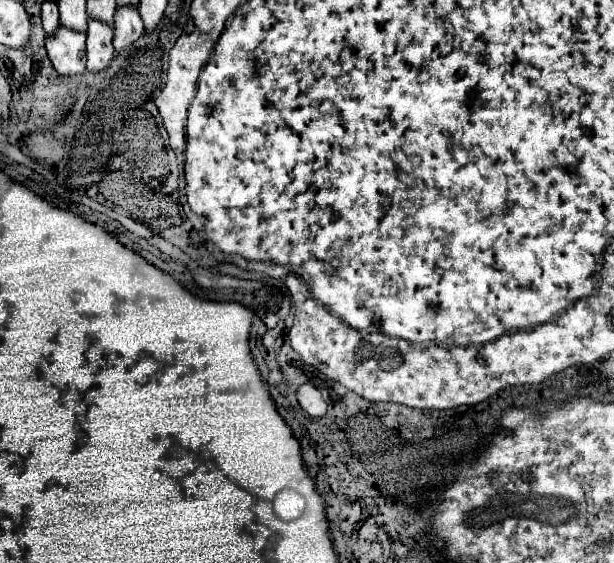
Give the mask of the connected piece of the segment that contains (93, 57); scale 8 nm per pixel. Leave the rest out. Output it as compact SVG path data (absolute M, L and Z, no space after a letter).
M89 19L87 27L87 69L101 71L113 59L113 27L99 23L99 19Z

